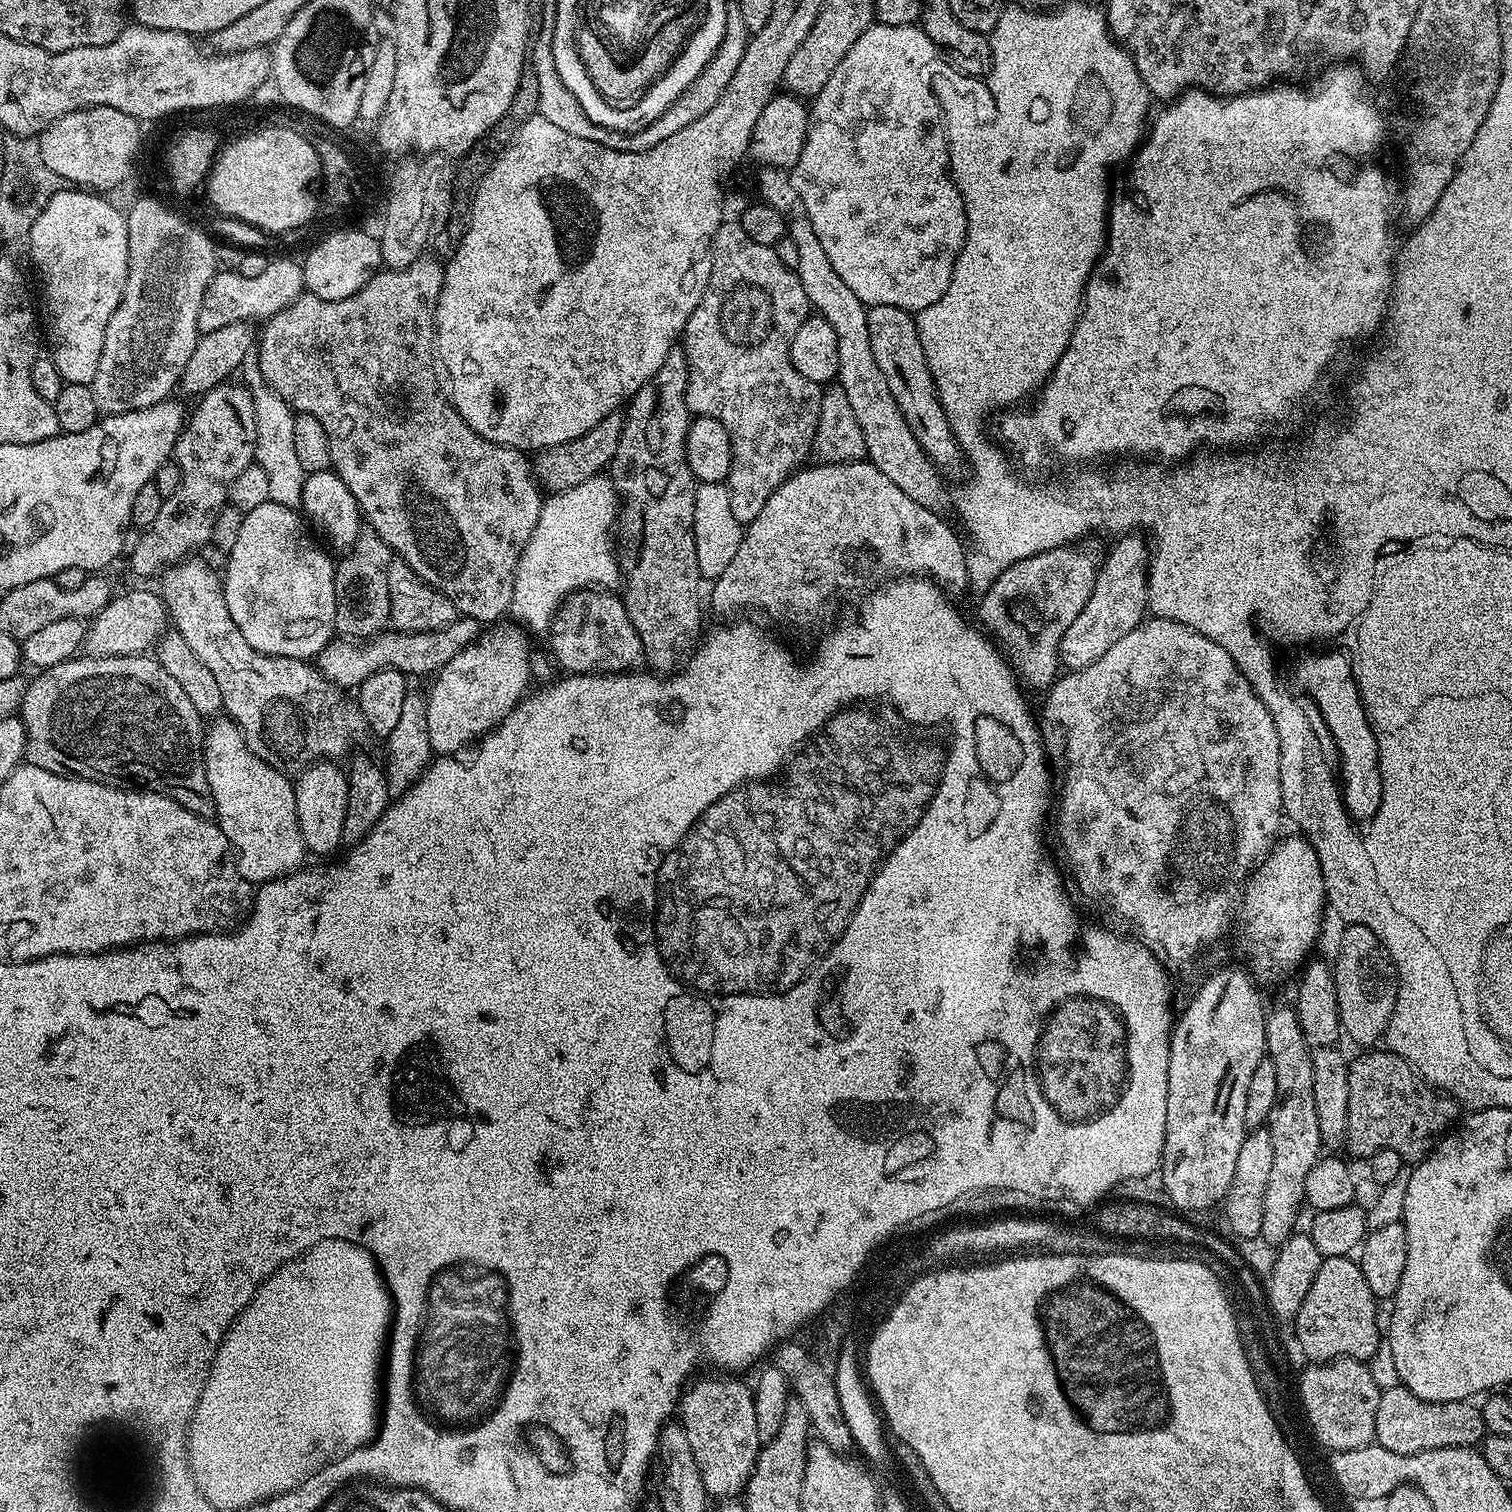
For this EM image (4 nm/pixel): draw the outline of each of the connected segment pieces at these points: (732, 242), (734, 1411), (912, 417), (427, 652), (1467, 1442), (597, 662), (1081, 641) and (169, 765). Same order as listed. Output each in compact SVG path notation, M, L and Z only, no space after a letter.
M725 219L712 239L710 278L698 306L694 306L694 314L686 322L682 347L688 367L686 406L689 413L693 417L720 420L726 426L726 434L730 434L732 461L726 491L732 516L742 526L758 518L762 506L766 506L766 498L807 461L804 459L814 448L824 392L821 385L802 378L790 358L790 342L808 315L806 290L802 290L795 271L778 262L775 247L753 242L735 219Z
M724 1378L728 1380L700 1380L689 1383L681 1395L678 1405L679 1415L684 1415L682 1425L687 1441L694 1452L694 1459L701 1471L702 1482L709 1497L720 1502L732 1502L743 1493L748 1485L748 1475L754 1470L756 1459L760 1453L762 1442L758 1438L758 1421L754 1418L753 1389L748 1388L740 1378Z
M873 304L866 314L866 327L870 330L870 347L890 386L890 394L894 394L894 402L898 402L902 418L906 418L906 426L910 426L914 438L918 438L924 453L941 473L956 472L965 467L966 456L961 441L936 396L936 384L928 369L913 313L898 306Z
M460 616L453 624L448 624L439 632L398 632L385 630L370 640L349 640L333 638L328 641L320 653L314 658L316 669L330 682L339 688L356 690L370 674L378 674L387 668L403 672L405 677L428 676L438 673L446 662L454 658L466 646L477 640L482 631L482 625L474 618Z
M1395 1386L1385 1387L1378 1398L1378 1414L1376 1415L1376 1439L1375 1443L1381 1444L1386 1450L1394 1450L1394 1454L1418 1454L1426 1450L1438 1450L1439 1448L1471 1448L1483 1441L1486 1433L1482 1414L1475 1403L1467 1400L1455 1400L1454 1402L1430 1402L1418 1398L1409 1388Z
M608 590L571 592L556 611L546 639L552 647L551 659L559 667L561 664L568 674L631 672L646 660L644 647L634 630L634 622L630 622L626 614L623 599L619 595L611 596Z
M1124 534L1115 541L1108 556L1103 557L1100 571L1096 573L1094 590L1090 590L1090 598L1086 606L1082 606L1082 614L1070 622L1070 630L1060 643L1060 663L1065 669L1079 670L1090 666L1114 642L1118 642L1130 634L1145 619L1148 612L1148 565L1150 563L1149 545L1139 540L1139 535Z
M77 654L71 660L58 662L58 666L37 671L36 677L24 690L24 701L20 704L18 713L26 730L26 746L24 754L27 763L38 766L42 770L50 770L59 776L74 776L78 780L93 780L99 784L109 784L111 788L131 788L145 792L162 792L174 802L181 804L186 810L190 810L196 816L215 817L214 794L210 790L210 782L206 778L206 766L204 765L204 734L205 725L190 703L190 698L182 691L182 686L162 670L162 666L148 654L139 656L90 656Z

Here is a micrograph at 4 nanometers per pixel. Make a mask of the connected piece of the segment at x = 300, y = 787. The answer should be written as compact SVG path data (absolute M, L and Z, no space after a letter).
M325 758L312 762L300 777L295 777L296 813L305 849L312 852L332 852L342 844L342 826L348 813L348 777L339 763Z

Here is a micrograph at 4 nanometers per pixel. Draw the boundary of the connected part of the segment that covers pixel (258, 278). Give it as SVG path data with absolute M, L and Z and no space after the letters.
M269 259L266 270L262 274L244 276L239 270L232 272L217 271L208 289L204 292L202 306L198 310L197 329L201 333L222 330L222 326L230 326L234 322L266 322L278 310L290 306L305 291L304 269L292 260Z

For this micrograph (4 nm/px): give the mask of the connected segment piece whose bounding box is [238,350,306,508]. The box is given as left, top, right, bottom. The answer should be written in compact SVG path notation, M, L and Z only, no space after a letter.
M253 350L246 354L246 358L240 364L238 376L244 387L252 393L254 418L258 430L255 463L262 465L266 474L270 474L270 501L287 508L296 508L300 502L306 473L302 462L298 462L298 457L294 451L294 413L292 407L271 388L266 382L266 378L262 378L259 351Z

